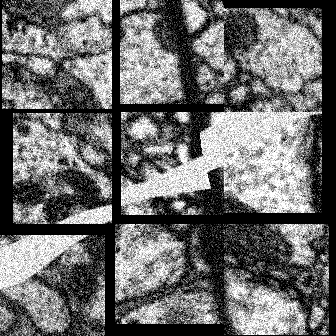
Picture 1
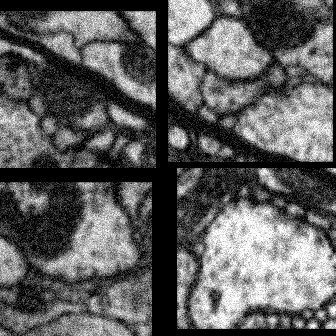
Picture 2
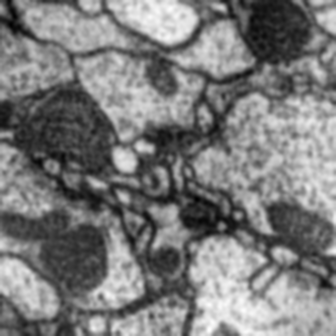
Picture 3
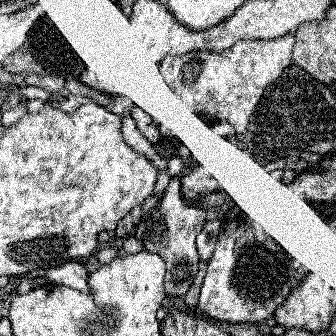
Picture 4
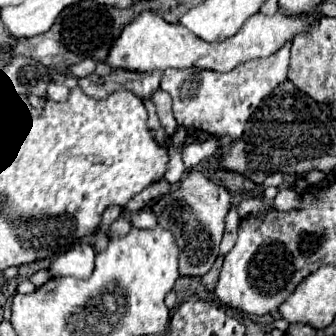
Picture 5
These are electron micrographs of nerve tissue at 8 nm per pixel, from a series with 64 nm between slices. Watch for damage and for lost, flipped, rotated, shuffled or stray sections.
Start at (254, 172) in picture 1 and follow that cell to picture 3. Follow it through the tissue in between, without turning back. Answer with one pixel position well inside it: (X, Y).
(302, 173)

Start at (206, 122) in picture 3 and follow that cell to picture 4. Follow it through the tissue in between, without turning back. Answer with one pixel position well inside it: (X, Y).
(144, 120)

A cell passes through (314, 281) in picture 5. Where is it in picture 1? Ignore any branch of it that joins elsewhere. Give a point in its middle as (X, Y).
(50, 312)

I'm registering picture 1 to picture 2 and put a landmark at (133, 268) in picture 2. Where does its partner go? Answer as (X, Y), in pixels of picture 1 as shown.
(170, 290)

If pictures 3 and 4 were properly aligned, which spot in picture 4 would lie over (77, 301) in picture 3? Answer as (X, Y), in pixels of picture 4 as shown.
(265, 309)

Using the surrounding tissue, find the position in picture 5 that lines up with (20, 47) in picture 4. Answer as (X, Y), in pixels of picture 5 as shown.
(44, 33)

